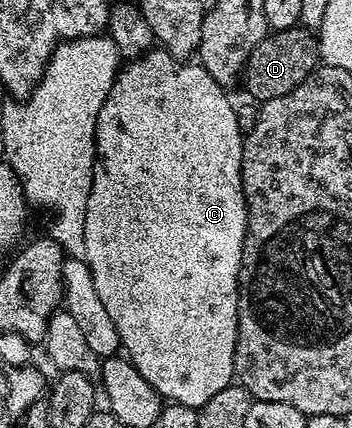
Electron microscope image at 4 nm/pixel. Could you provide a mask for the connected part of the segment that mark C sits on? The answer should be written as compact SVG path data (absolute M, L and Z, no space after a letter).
M152 50L146 52L143 56L136 56L130 62L124 63L119 69L119 76L113 82L109 98L105 102L105 106L101 106L101 114L97 118L97 130L95 131L95 173L93 174L93 182L91 183L91 193L87 199L87 213L85 214L85 238L83 239L83 252L87 261L87 267L91 270L93 278L93 286L97 290L97 294L103 302L105 308L109 310L109 316L113 318L113 322L117 326L119 338L122 347L127 348L127 352L131 355L129 359L130 365L134 371L139 372L141 378L145 378L145 382L149 386L156 389L159 395L170 401L172 405L181 407L189 407L200 409L205 406L205 402L209 402L209 398L213 398L213 394L221 394L221 390L225 390L233 382L235 376L235 343L239 337L239 271L243 265L243 243L247 237L247 203L243 197L243 175L241 174L241 166L243 165L243 142L245 139L244 129L239 129L239 116L235 113L235 108L231 105L228 89L221 87L214 78L209 74L209 70L205 70L202 64L198 62L180 62L176 57L172 56L166 50Z

